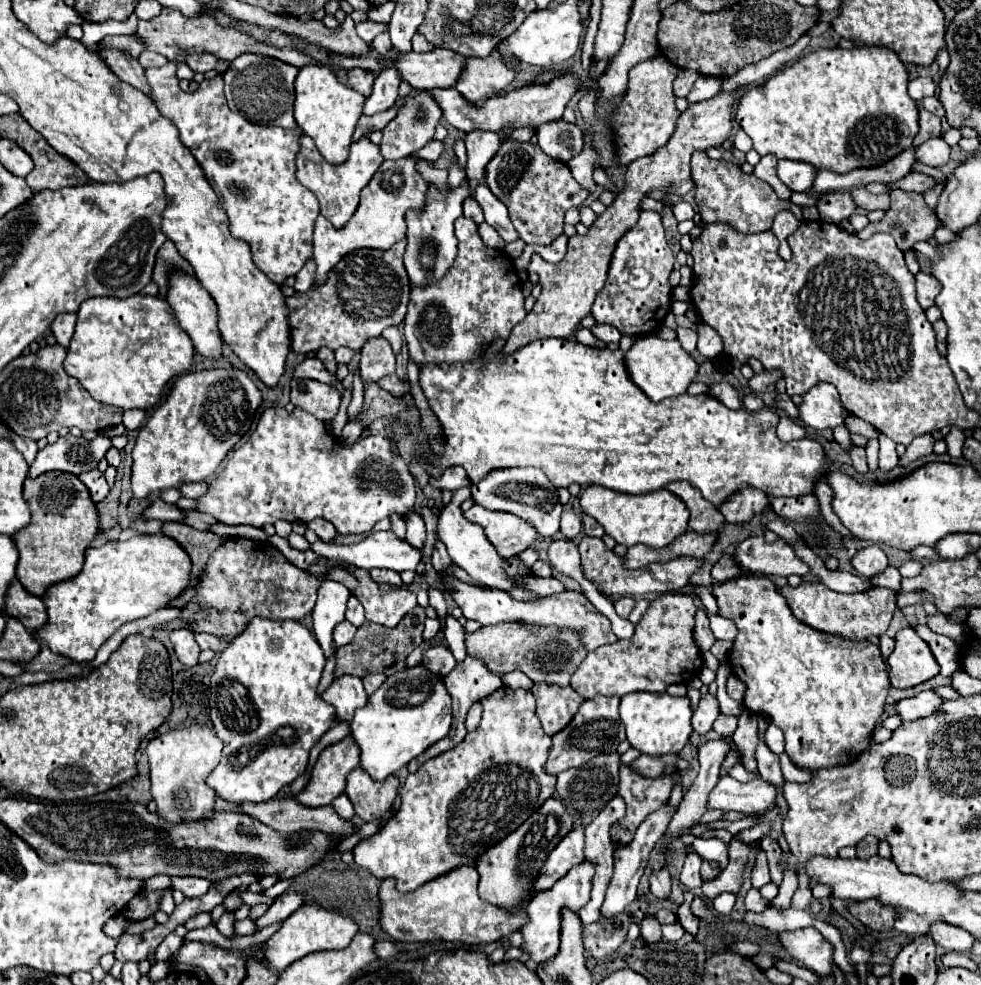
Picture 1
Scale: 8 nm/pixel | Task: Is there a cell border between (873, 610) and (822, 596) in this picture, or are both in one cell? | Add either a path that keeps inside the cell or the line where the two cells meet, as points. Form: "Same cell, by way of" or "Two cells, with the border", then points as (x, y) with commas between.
Same cell, by way of (848, 601)

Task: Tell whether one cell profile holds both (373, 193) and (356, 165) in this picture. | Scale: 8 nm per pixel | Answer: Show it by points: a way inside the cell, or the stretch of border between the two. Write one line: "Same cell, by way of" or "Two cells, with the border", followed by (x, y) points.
Two cells, with the border (321, 214), (336, 229), (342, 229), (356, 212), (360, 193), (368, 185), (374, 173), (378, 171), (380, 165), (385, 160)

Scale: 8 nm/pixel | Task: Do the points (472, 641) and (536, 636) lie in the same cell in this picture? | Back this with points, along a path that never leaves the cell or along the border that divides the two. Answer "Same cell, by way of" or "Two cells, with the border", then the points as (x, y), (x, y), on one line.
Same cell, by way of (526, 644)

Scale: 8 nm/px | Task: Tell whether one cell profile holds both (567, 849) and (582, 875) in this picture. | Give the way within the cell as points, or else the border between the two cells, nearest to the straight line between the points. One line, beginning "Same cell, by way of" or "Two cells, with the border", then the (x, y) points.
Two cells, with the border (532, 896), (549, 891), (572, 867), (583, 863), (585, 858)

